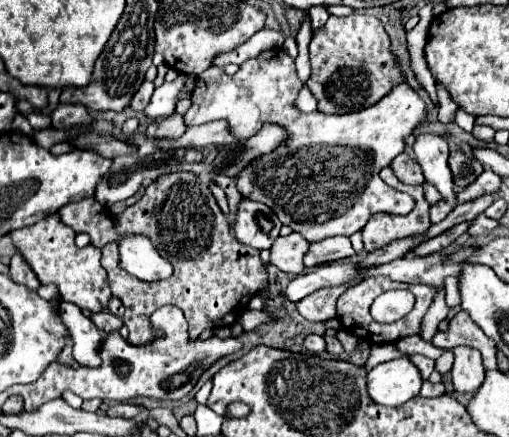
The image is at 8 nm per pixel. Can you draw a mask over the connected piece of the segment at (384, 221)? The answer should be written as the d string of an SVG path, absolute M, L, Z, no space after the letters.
M389 166L381 170L381 178L389 186L411 194L417 200L417 206L407 216L375 214L369 220L369 224L363 228L363 242L365 242L367 252L383 248L393 240L401 240L401 238L407 238L407 236L421 236L431 226L431 222L429 222L429 204L425 200L423 186L407 186L407 184L403 184L401 180L397 180L397 176L393 174L393 170Z

